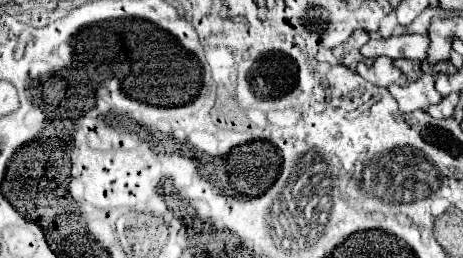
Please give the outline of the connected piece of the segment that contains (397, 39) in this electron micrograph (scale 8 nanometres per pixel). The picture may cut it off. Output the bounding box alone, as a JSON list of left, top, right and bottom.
[361,34,429,62]

